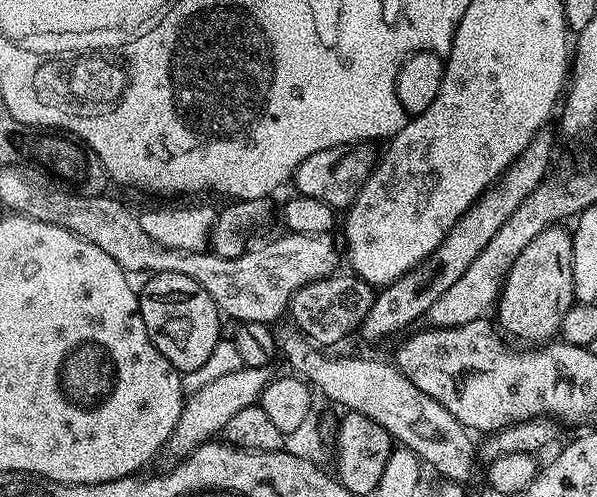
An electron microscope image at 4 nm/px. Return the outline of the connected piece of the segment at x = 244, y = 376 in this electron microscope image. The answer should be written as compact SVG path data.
M243 366L189 394L185 398L178 425L175 426L174 433L168 439L167 455L172 456L170 457L172 459L181 459L190 454L198 445L211 442L223 432L225 425L235 414L240 413L242 409L253 407L259 402L259 397L268 380L269 376L266 374L265 368Z

